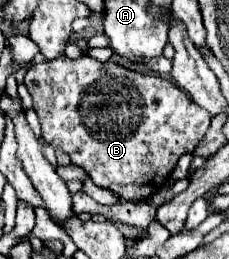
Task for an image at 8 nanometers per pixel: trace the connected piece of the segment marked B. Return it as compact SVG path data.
M87 55L81 59L61 57L43 61L27 71L25 85L33 97L33 109L41 121L43 139L63 149L71 157L71 163L89 173L95 185L127 201L141 201L157 193L169 179L179 157L191 153L199 145L211 123L209 111L197 107L197 103L171 81L121 67L113 61L101 63Z

